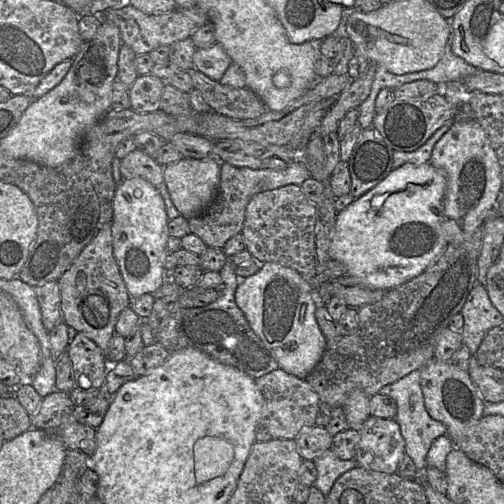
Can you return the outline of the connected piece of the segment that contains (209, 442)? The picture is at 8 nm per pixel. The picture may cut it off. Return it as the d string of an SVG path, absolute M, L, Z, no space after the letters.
M205 436L195 442L193 454L195 478L201 484L227 471L233 460L234 450L225 438Z

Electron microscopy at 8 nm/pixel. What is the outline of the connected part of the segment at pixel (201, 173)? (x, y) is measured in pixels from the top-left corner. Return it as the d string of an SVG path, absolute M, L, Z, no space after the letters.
M184 157L163 167L163 179L170 198L186 219L201 215L213 202L219 187L220 163L211 158Z

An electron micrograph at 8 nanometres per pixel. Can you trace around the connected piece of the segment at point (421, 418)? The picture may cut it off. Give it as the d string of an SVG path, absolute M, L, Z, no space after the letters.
M414 370L406 376L383 386L378 393L388 395L395 400L397 413L394 419L398 423L405 441L405 453L409 455L419 471L424 471L427 466L426 456L431 444L436 438L447 435L447 429L443 423L431 418L425 408L420 384L420 370Z

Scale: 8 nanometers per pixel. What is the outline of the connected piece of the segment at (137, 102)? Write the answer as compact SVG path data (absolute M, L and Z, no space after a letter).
M138 75L129 88L130 108L137 113L154 112L160 108L165 81L152 75Z

